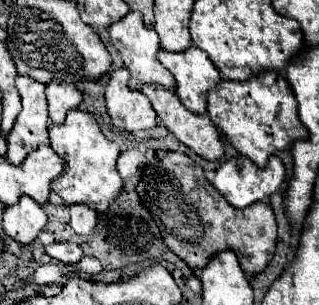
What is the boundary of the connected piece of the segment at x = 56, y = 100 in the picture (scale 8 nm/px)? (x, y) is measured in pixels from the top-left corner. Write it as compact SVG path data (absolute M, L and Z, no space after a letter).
M50 82L46 86L46 98L48 98L50 120L60 124L64 122L66 112L82 102L82 92L70 82Z

